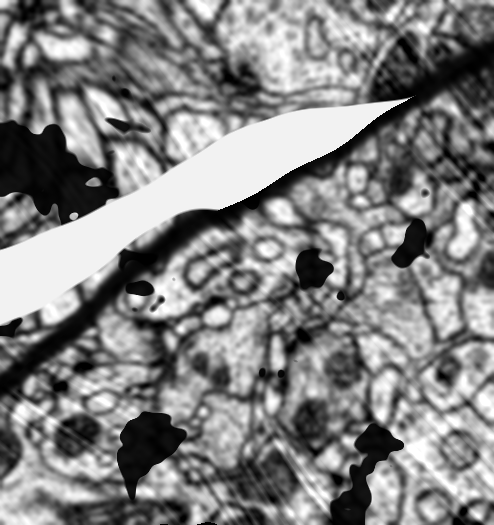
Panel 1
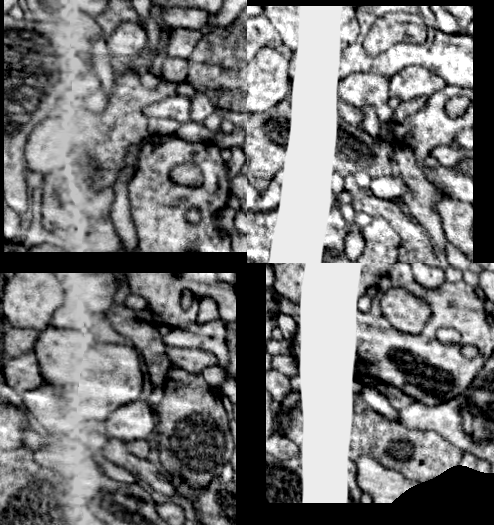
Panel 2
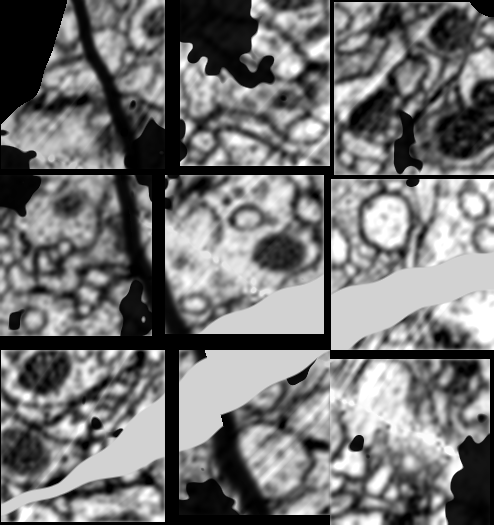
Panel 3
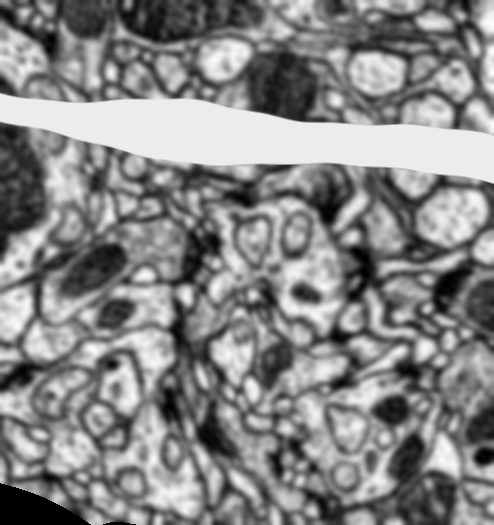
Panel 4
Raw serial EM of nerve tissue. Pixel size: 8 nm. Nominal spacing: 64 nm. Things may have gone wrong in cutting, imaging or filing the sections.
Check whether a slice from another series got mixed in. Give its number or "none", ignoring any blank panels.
none

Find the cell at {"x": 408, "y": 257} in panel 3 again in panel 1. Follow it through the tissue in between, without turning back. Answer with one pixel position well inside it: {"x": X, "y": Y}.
{"x": 275, "y": 101}

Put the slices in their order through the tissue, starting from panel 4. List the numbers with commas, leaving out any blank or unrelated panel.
4, 2, 1, 3

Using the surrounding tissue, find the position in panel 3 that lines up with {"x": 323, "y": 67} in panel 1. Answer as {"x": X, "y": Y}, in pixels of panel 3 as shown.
{"x": 460, "y": 229}

